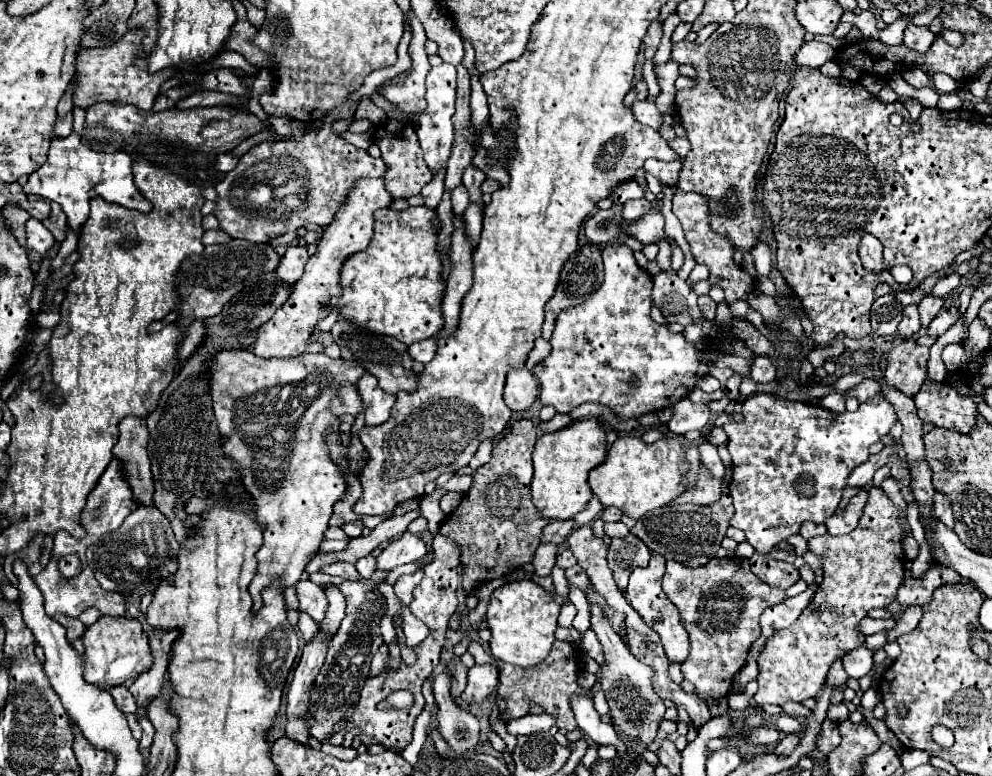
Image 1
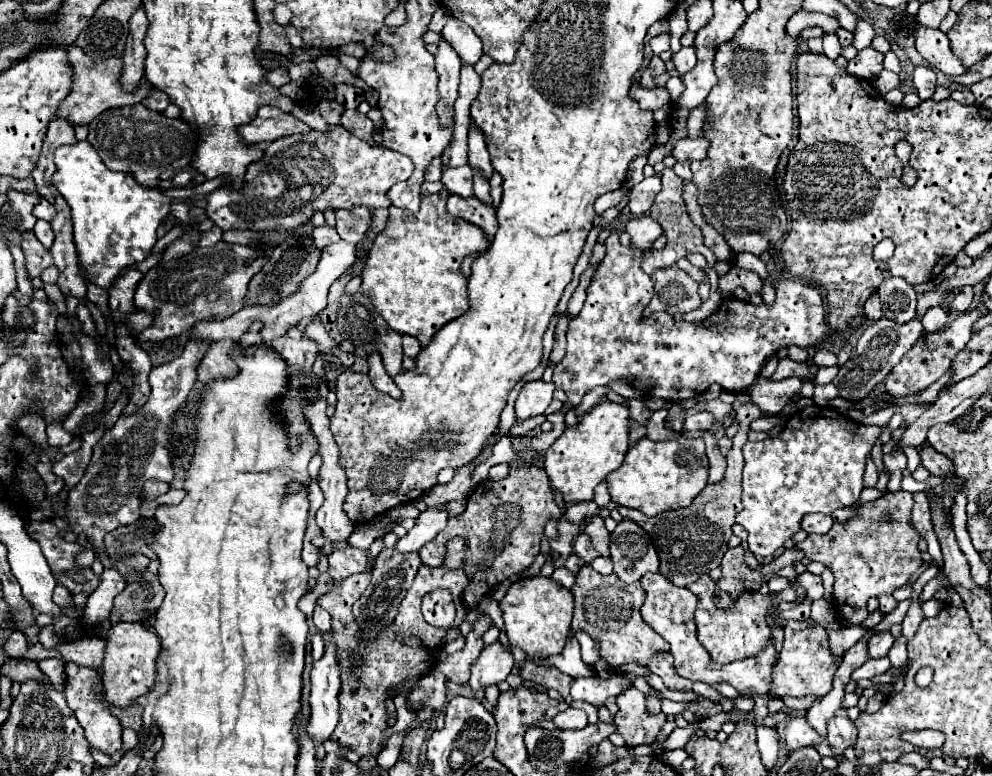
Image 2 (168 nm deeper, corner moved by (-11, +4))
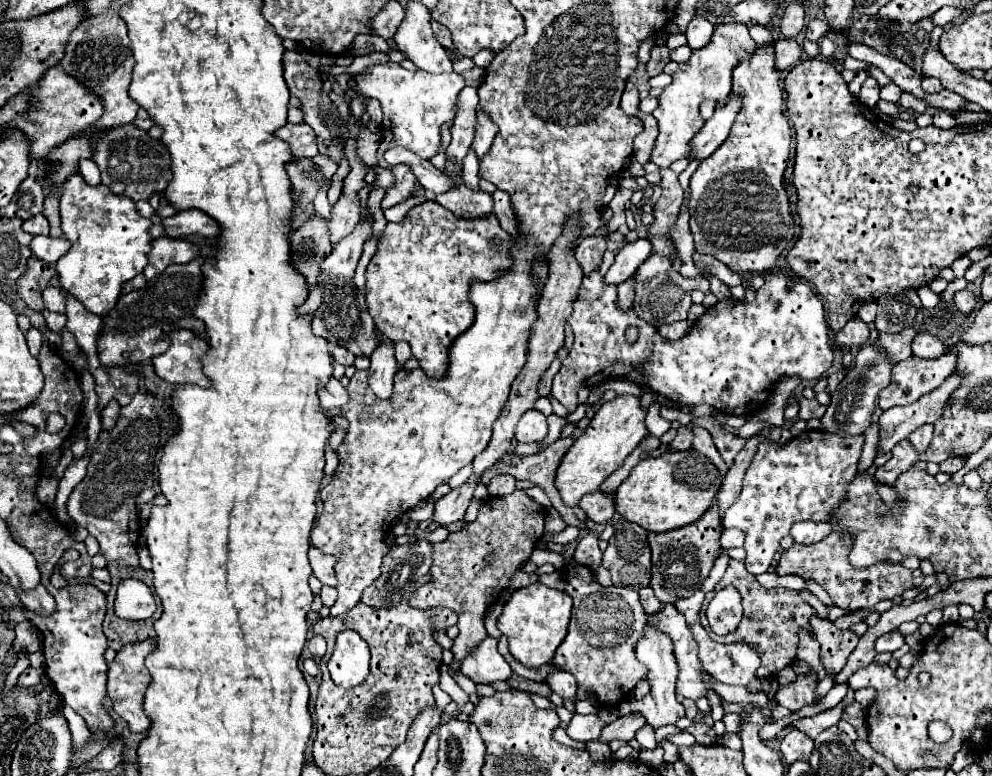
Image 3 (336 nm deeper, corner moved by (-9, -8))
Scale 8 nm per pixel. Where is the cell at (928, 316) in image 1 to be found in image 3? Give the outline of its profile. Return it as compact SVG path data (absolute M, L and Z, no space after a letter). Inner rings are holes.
M918 333L912 343L912 355L916 357L940 357L946 351L942 341L932 333Z

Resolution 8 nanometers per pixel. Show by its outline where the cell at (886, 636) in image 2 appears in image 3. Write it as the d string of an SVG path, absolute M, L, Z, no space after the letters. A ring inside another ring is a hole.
M890 631L876 641L876 653L892 653L904 645L904 637L898 631Z

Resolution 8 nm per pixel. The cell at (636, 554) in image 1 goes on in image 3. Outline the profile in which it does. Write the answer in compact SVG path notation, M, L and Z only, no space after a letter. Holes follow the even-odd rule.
M626 519L616 521L614 529L616 531L608 541L602 565L610 571L612 583L616 587L640 591L648 587L648 571L652 567L646 531Z

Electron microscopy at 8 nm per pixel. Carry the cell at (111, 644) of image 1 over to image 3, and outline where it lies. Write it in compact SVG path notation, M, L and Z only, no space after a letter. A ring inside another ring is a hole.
M154 639L124 645L116 653L116 659L112 663L108 663L108 697L112 699L114 711L128 723L130 731L134 731L134 733L144 733L150 727L150 719L144 715L142 703L144 703L146 685L150 683L150 673L144 665L144 659L152 651L152 647L154 647Z

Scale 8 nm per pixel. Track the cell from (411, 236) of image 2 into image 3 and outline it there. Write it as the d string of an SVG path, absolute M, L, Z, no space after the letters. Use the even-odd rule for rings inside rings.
M436 201L412 207L400 223L388 223L384 235L378 239L378 251L366 269L366 303L378 331L392 343L406 341L420 367L430 377L442 377L448 365L448 347L474 321L474 305L468 299L470 281L494 279L498 269L508 269L510 241L510 233L500 227L494 213L482 219L458 219Z

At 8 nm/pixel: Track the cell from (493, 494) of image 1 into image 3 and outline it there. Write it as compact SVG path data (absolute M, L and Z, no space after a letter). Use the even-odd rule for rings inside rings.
M514 491L508 497L492 497L480 507L478 517L472 523L466 523L460 531L450 531L446 541L432 543L432 567L430 567L432 581L414 591L414 595L410 597L410 605L422 610L444 606L458 613L460 633L454 639L452 647L454 659L458 663L464 661L464 657L468 657L472 649L476 649L478 643L484 641L484 637L488 635L484 629L484 613L490 607L490 603L494 603L496 597L510 585L512 575L520 569L520 565L530 559L534 545L544 535L544 515L546 515L544 507L536 503L532 497L528 497L526 491Z

